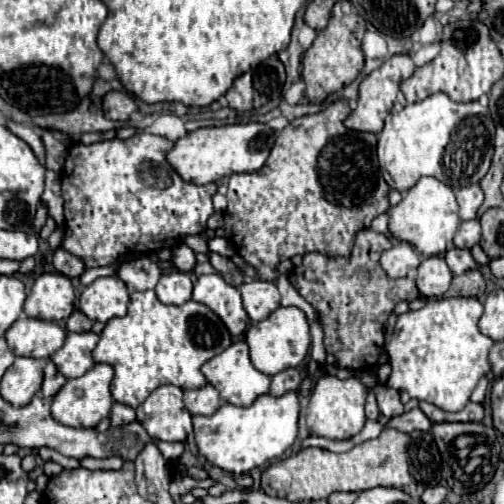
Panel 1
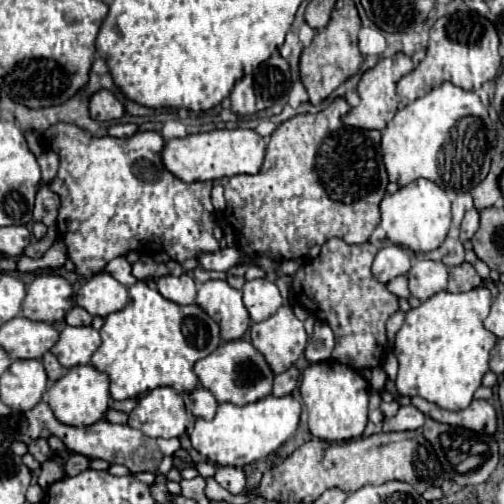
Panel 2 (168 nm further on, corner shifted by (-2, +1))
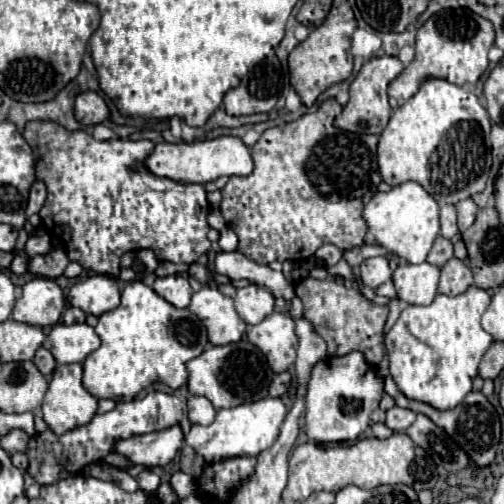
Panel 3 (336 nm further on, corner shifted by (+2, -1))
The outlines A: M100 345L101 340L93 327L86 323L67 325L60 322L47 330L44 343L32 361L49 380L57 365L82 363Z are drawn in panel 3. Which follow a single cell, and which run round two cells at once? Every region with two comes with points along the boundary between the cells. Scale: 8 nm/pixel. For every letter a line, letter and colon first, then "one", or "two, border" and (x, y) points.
A: two, border (42, 347), (54, 357), (58, 364)

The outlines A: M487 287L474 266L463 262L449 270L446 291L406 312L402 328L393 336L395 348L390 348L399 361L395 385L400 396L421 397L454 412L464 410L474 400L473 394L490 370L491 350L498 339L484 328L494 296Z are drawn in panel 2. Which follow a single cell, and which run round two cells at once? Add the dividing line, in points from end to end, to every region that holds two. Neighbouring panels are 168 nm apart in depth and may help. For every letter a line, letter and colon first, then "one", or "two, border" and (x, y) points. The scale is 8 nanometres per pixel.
A: two, border (485, 284), (473, 287), (467, 291), (446, 291)

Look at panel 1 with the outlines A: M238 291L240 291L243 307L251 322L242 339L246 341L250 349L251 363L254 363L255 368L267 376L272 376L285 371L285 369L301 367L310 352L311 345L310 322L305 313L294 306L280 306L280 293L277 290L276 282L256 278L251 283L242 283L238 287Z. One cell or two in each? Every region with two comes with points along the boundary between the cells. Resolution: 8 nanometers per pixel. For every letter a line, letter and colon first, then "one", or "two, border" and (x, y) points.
A: two, border (279, 305), (262, 320), (251, 323)

